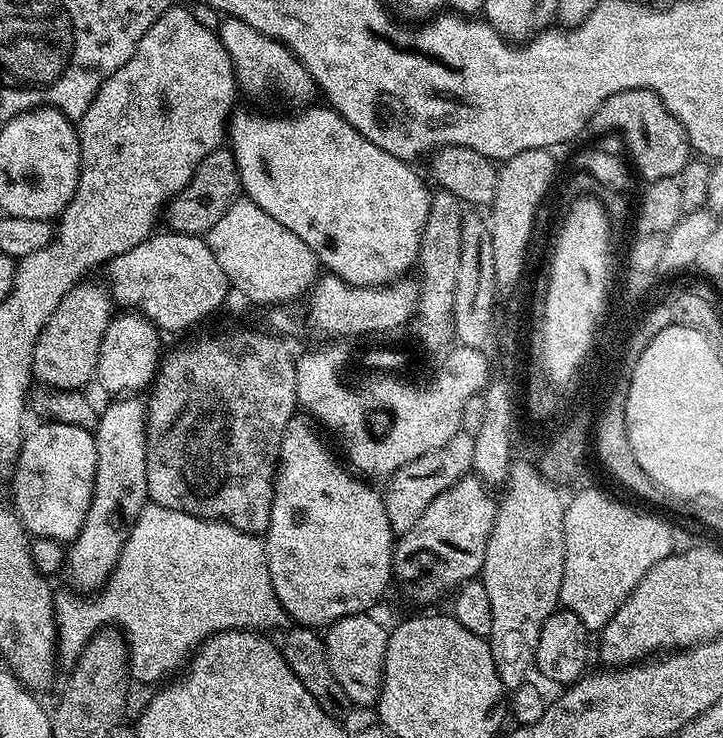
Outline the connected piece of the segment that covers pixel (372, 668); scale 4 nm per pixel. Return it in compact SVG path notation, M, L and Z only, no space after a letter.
M361 614L335 620L333 624L328 625L324 636L330 670L334 670L338 686L346 690L346 698L350 698L353 706L375 705L380 696L389 629L383 628L374 617L372 614Z

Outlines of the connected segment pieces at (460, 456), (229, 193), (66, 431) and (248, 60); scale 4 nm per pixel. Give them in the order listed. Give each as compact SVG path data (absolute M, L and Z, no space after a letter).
M459 431L446 442L446 446L438 446L438 450L430 450L430 454L422 454L422 458L414 458L414 462L406 462L387 481L388 489L383 489L382 495L386 506L386 518L390 518L393 533L399 534L410 530L418 518L450 486L454 486L466 475L473 471L472 459L474 458L474 436L469 432Z
M221 146L206 158L194 170L190 182L177 196L168 201L162 212L162 220L171 231L190 234L191 236L204 236L216 223L234 206L236 200L241 199L242 189L240 187L240 171L236 165L236 159L231 147Z
M40 422L37 428L27 433L24 444L20 447L20 457L16 459L12 479L12 500L14 511L24 523L24 531L33 537L45 536L51 540L71 542L82 530L82 522L86 522L86 514L90 510L90 502L94 494L94 478L98 466L96 453L96 437L89 429L65 424L49 424Z
M233 16L219 21L218 35L222 46L226 46L226 54L230 54L236 83L243 95L245 92L250 99L261 100L264 104L285 104L288 110L300 110L315 101L312 99L318 96L318 89L314 78L282 42L254 30L254 26L246 26L246 22Z

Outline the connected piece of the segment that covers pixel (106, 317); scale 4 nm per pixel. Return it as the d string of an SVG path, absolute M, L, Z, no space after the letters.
M75 284L62 298L58 310L50 314L50 322L42 330L32 355L32 374L41 385L53 390L67 388L80 390L83 384L93 383L98 366L98 350L102 346L104 331L114 315L114 301L105 285Z

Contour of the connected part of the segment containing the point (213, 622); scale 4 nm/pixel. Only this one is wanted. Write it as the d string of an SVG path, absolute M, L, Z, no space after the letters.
M151 502L145 504L142 514L138 514L122 546L122 554L118 554L116 568L105 584L91 594L67 591L61 596L59 593L54 600L59 663L65 666L75 664L93 634L102 628L115 626L123 632L124 641L128 643L131 679L141 680L144 684L155 685L175 673L197 647L215 632L283 629L290 620L274 594L264 541L259 535L243 532L220 520L203 520Z

